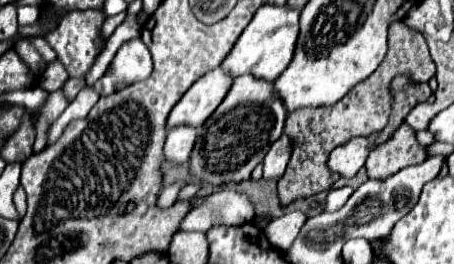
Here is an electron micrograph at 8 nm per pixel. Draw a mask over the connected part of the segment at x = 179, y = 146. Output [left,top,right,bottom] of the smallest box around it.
[164,129,198,163]

